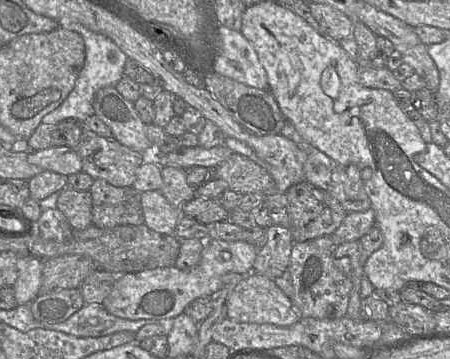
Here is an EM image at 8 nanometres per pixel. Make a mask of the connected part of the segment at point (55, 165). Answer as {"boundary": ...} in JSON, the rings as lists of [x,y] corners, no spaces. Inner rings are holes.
{"boundary":[[[66,146],[29,151],[28,161],[44,171],[56,172],[65,177],[82,171],[80,157],[73,148]]]}

